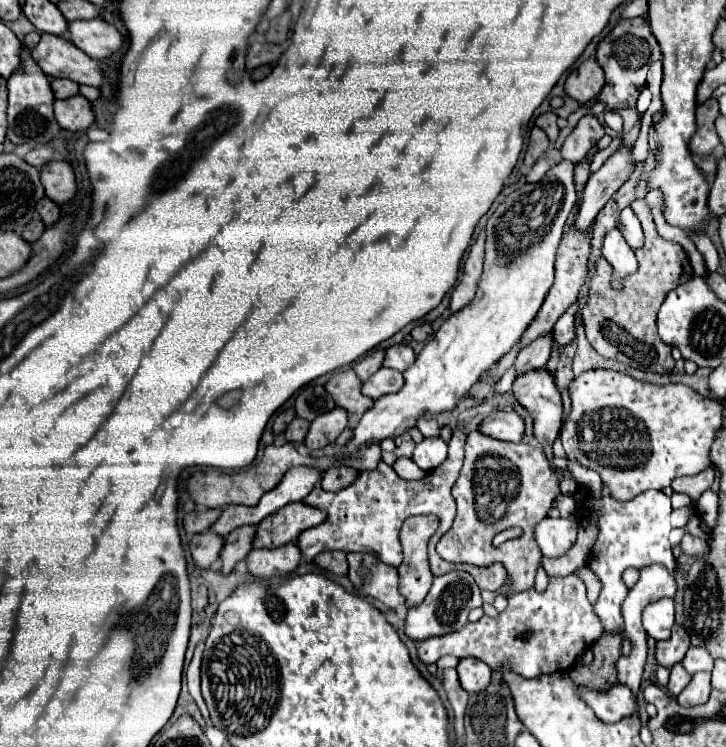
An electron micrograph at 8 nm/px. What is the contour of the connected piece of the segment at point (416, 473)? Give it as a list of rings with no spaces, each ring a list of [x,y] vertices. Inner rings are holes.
[[[399,457],[392,467],[401,479],[407,479],[407,481],[423,479],[423,477],[427,475],[423,469],[419,469],[419,467],[417,467],[411,459],[407,459],[407,457]]]

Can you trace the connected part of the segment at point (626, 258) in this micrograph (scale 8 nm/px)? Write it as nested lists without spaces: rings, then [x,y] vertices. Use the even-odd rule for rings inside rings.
[[[611,229],[605,235],[603,241],[603,257],[613,265],[615,275],[613,275],[613,285],[619,287],[623,277],[637,271],[637,259],[633,249],[627,245],[625,237],[621,235],[619,229]]]

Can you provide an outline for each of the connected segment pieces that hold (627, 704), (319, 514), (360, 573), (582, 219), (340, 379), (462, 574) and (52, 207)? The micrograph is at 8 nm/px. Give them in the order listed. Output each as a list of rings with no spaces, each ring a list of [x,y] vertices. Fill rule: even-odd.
[[[615,683],[609,687],[609,691],[603,689],[591,689],[587,685],[577,685],[577,693],[581,699],[595,711],[599,719],[605,719],[605,723],[619,721],[631,711],[635,711],[635,701],[629,691],[629,687]]]
[[[301,501],[289,503],[265,517],[257,525],[257,533],[253,537],[253,549],[275,549],[291,543],[305,529],[319,525],[325,519],[325,511],[309,507]]]
[[[349,553],[349,581],[359,595],[369,595],[387,607],[405,605],[405,597],[397,589],[397,569],[385,565],[371,553]]]
[[[623,145],[619,147],[617,153],[613,153],[599,171],[595,171],[585,189],[583,189],[583,197],[579,203],[579,211],[575,213],[575,219],[571,223],[573,229],[587,233],[591,223],[595,221],[597,213],[603,209],[603,205],[611,199],[611,195],[629,179],[629,175],[633,173],[633,161],[631,161],[631,153],[629,149],[625,149]]]
[[[353,369],[335,373],[327,381],[325,389],[327,389],[327,393],[333,397],[333,401],[339,407],[347,409],[347,413],[349,413],[349,427],[351,429],[359,423],[363,413],[375,403],[373,399],[361,395],[361,379],[357,377],[357,373]]]
[[[451,571],[447,575],[435,577],[431,591],[423,599],[419,607],[411,607],[405,619],[405,633],[407,637],[415,641],[423,641],[435,635],[447,635],[451,631],[457,631],[467,623],[467,615],[473,607],[481,607],[483,599],[479,595],[479,587],[475,579],[467,571]]]
[[[43,199],[43,201],[39,201],[39,207],[37,207],[37,213],[41,215],[41,219],[43,219],[43,223],[45,225],[53,225],[53,223],[57,223],[59,221],[59,217],[61,217],[61,209],[59,209],[59,205],[55,205],[51,199]]]

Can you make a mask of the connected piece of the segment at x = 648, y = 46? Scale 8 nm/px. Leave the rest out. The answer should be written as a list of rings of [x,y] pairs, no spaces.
[[[645,17],[621,19],[615,25],[615,29],[599,43],[595,57],[601,69],[605,71],[605,79],[607,79],[597,101],[605,103],[609,111],[621,111],[621,109],[635,107],[639,93],[645,89],[645,77],[647,77],[649,65],[661,59],[661,47],[653,37],[649,29],[649,21]]]

